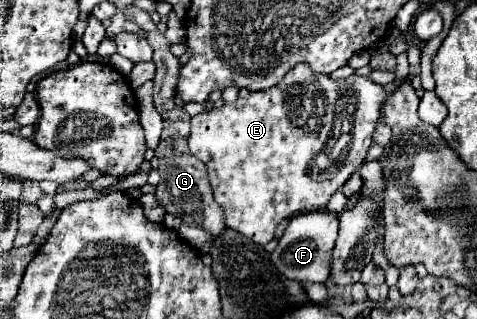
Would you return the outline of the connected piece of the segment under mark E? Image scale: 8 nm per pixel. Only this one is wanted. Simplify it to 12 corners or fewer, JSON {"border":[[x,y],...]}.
{"border":[[293,66],[193,116],[225,226],[265,246],[365,162],[387,92]]}

